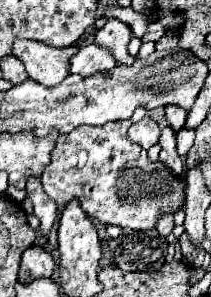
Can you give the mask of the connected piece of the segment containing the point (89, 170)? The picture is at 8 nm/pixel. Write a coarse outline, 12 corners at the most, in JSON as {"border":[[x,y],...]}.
{"border":[[130,120],[58,136],[42,174],[60,210],[150,230],[184,208],[186,170]]}

